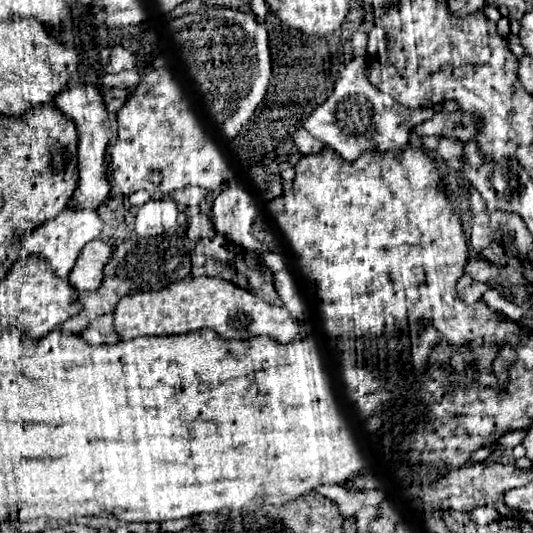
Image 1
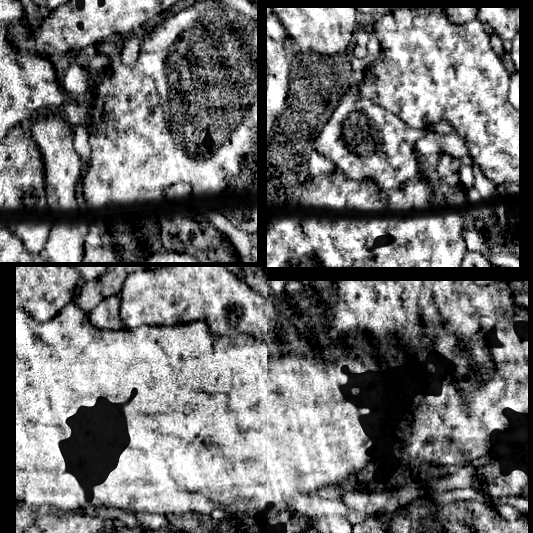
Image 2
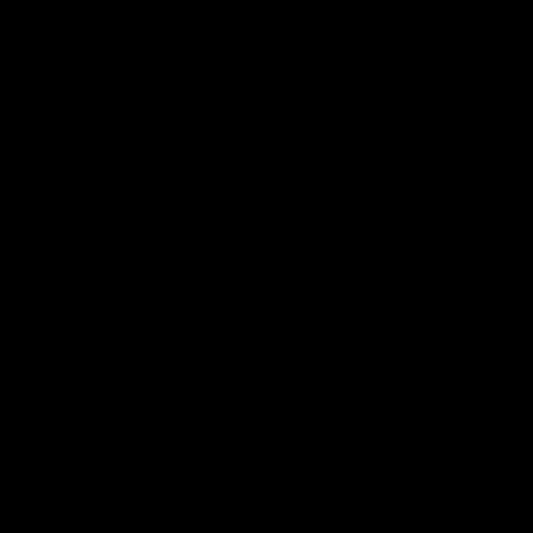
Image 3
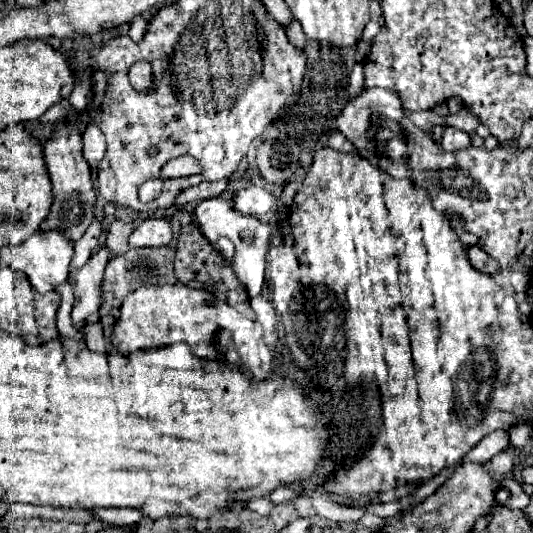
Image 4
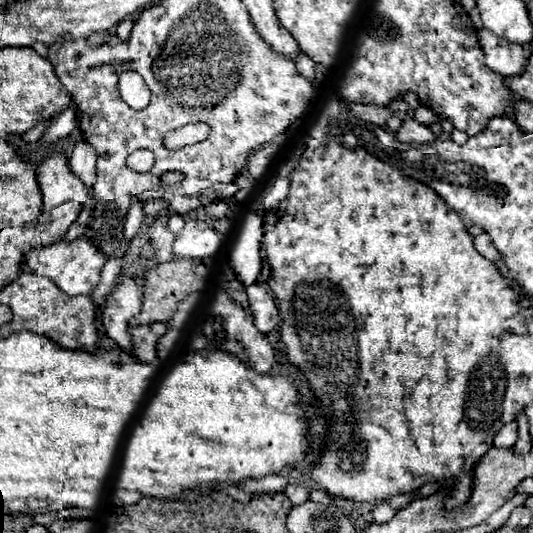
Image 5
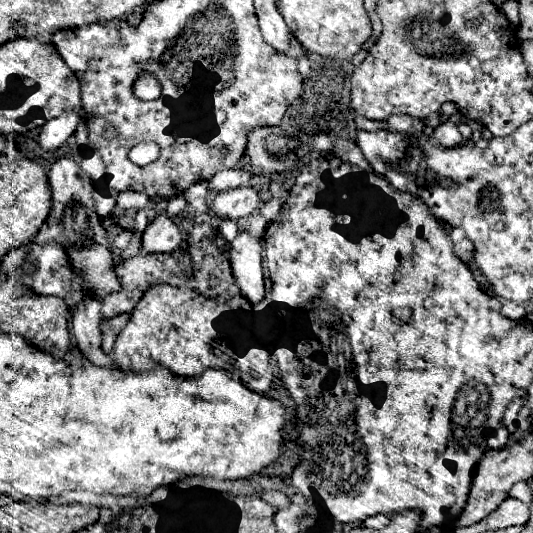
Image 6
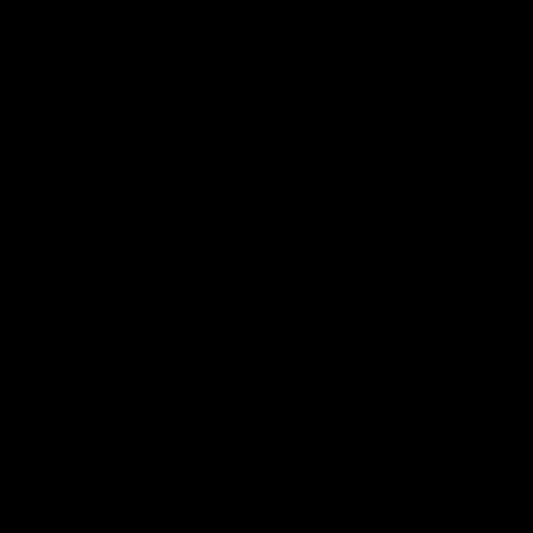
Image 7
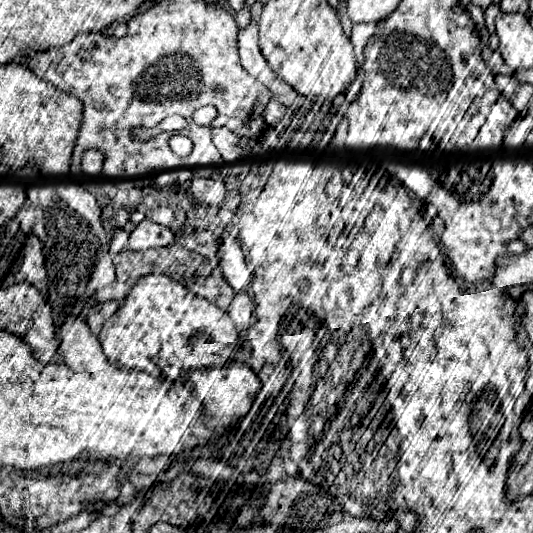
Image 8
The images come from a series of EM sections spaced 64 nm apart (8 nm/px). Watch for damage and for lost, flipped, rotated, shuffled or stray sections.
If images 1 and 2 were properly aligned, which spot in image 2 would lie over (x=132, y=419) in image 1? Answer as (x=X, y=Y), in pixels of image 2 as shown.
(x=133, y=411)

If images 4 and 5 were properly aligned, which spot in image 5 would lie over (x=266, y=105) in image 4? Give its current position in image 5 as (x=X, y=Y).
(x=263, y=117)

